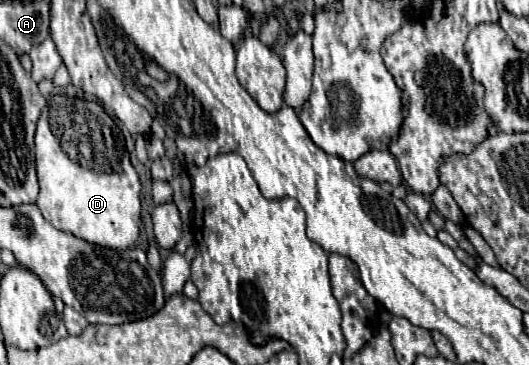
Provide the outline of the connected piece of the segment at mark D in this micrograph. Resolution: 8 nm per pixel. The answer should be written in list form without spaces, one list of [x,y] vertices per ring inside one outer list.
[[[50,96],[38,120],[34,154],[40,184],[36,206],[54,228],[114,250],[126,250],[136,244],[142,186],[130,164],[120,128],[100,104]]]

